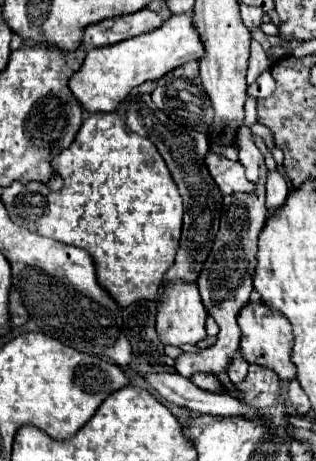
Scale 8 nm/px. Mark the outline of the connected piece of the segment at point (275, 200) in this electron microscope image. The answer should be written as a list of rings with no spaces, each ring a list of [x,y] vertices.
[[[269,172],[267,174],[267,212],[275,212],[283,206],[285,198],[289,194],[289,186],[287,186],[287,180],[277,172]]]

